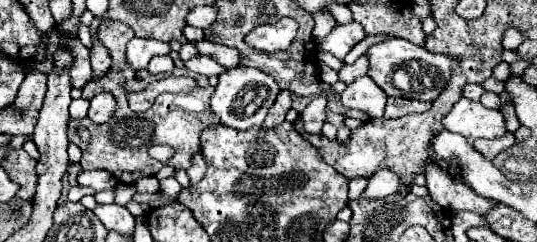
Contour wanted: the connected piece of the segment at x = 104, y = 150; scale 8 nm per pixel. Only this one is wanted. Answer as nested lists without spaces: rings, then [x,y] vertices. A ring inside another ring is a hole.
[[[104,21],[98,29],[100,41],[104,43],[104,47],[108,47],[110,55],[112,55],[112,68],[108,75],[104,75],[98,81],[88,81],[82,89],[82,97],[90,99],[90,93],[102,93],[108,91],[116,97],[118,101],[118,109],[114,113],[114,117],[110,119],[110,123],[106,125],[94,125],[90,119],[82,119],[78,125],[88,129],[90,133],[90,141],[84,145],[84,141],[70,133],[70,141],[74,141],[76,145],[82,147],[82,167],[84,171],[92,171],[92,169],[106,169],[108,173],[112,173],[120,183],[126,185],[134,185],[140,175],[156,175],[156,171],[162,167],[160,161],[152,161],[152,157],[148,155],[148,149],[152,145],[170,145],[174,149],[174,155],[168,159],[168,165],[172,165],[174,169],[188,169],[192,167],[192,157],[196,153],[200,153],[200,133],[210,129],[212,125],[222,125],[220,119],[214,115],[214,111],[210,109],[210,97],[214,93],[214,87],[208,83],[208,79],[202,75],[194,75],[188,72],[185,67],[175,67],[172,72],[151,74],[147,69],[132,69],[125,62],[125,52],[128,41],[134,37],[132,29],[122,25],[122,23],[114,23],[114,21]],[[175,75],[176,77],[194,77],[198,81],[199,87],[192,93],[162,93],[156,103],[146,111],[146,113],[134,113],[128,107],[128,91],[142,90],[154,81],[160,81],[164,77]]]

